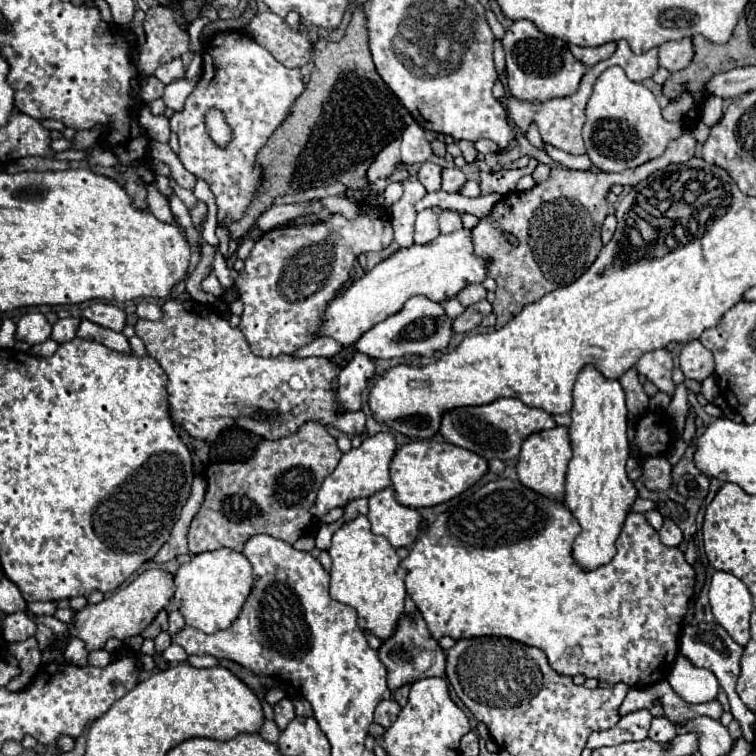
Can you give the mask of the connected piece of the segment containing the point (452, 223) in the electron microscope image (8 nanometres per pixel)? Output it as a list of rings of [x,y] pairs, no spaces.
[[[444,210],[440,214],[440,232],[442,234],[448,234],[448,232],[454,232],[454,230],[460,230],[460,228],[462,228],[462,220],[460,220],[458,212]]]

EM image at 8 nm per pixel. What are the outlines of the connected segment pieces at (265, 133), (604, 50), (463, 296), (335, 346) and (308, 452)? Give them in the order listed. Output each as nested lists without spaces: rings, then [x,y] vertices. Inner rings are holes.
[[[222,32],[212,42],[218,42],[220,48],[212,56],[212,80],[204,84],[202,72],[196,88],[186,98],[184,108],[174,112],[170,118],[170,128],[176,132],[180,142],[180,162],[188,172],[202,176],[208,182],[212,194],[216,196],[218,222],[230,224],[244,216],[246,208],[258,194],[264,170],[256,164],[256,154],[290,114],[294,100],[304,92],[304,82],[300,70],[290,70],[276,62],[268,50],[244,32]],[[210,108],[220,110],[226,124],[232,128],[232,140],[226,146],[218,146],[206,132],[204,116]]]
[[[608,42],[608,44],[602,44],[602,46],[596,46],[596,48],[582,48],[582,46],[570,46],[572,54],[576,60],[584,62],[586,66],[594,66],[606,58],[610,58],[616,50],[616,42]]]
[[[468,284],[468,286],[464,286],[462,290],[460,290],[460,294],[458,294],[458,300],[468,308],[468,306],[472,306],[472,304],[476,304],[478,300],[484,300],[486,298],[486,290],[484,290],[484,286],[482,284]]]
[[[318,336],[312,344],[296,350],[292,356],[298,356],[298,358],[308,358],[308,356],[334,356],[342,350],[342,344],[336,342],[334,338],[330,336]]]
[[[308,422],[292,436],[262,440],[256,454],[246,462],[208,466],[206,500],[188,528],[190,550],[196,554],[218,548],[242,552],[246,540],[256,534],[268,534],[294,544],[312,524],[310,508],[324,478],[336,468],[340,458],[342,452],[326,428]]]

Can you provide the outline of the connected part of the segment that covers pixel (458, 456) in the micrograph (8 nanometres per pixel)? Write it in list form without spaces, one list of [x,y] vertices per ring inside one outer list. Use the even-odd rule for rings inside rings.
[[[440,440],[408,442],[396,450],[390,464],[390,476],[392,476],[396,500],[408,508],[424,508],[424,506],[436,506],[448,502],[450,498],[462,494],[466,488],[476,484],[486,472],[488,472],[486,458],[466,448]]]

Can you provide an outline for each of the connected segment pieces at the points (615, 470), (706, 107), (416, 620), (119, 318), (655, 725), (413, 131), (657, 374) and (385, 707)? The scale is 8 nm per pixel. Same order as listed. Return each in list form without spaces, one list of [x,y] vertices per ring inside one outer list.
[[[586,364],[574,384],[574,406],[570,410],[570,442],[572,458],[566,470],[564,504],[578,518],[582,532],[574,542],[574,558],[586,568],[608,564],[616,554],[614,542],[624,526],[632,502],[638,498],[634,484],[626,476],[626,460],[630,456],[626,438],[626,404],[624,390],[618,380],[600,374],[594,364]]]
[[[704,100],[700,110],[702,110],[702,122],[706,126],[714,126],[722,116],[722,100]]]
[[[418,608],[412,614],[400,616],[394,634],[380,644],[378,658],[388,670],[386,680],[388,680],[390,690],[396,690],[404,684],[414,684],[420,678],[444,676],[444,666],[446,666],[446,654],[444,654],[442,646],[438,644],[438,640],[430,634],[430,630],[428,630]]]
[[[96,302],[92,306],[88,306],[82,312],[82,318],[100,324],[104,328],[110,328],[114,332],[122,332],[122,328],[126,326],[126,314],[124,310],[120,310],[114,304],[104,304],[104,302]]]
[[[654,718],[648,738],[656,742],[670,742],[676,736],[676,726],[668,718]]]
[[[418,124],[406,126],[402,134],[402,160],[404,164],[422,164],[432,156],[430,142],[424,138],[424,130]]]
[[[664,348],[644,354],[636,364],[638,374],[644,374],[650,382],[654,382],[660,388],[660,392],[666,392],[668,396],[674,396],[672,368],[674,368],[672,354],[666,352]]]
[[[384,700],[374,710],[374,722],[378,722],[384,728],[390,728],[392,722],[396,720],[398,712],[400,712],[400,706],[396,704],[396,700]]]

